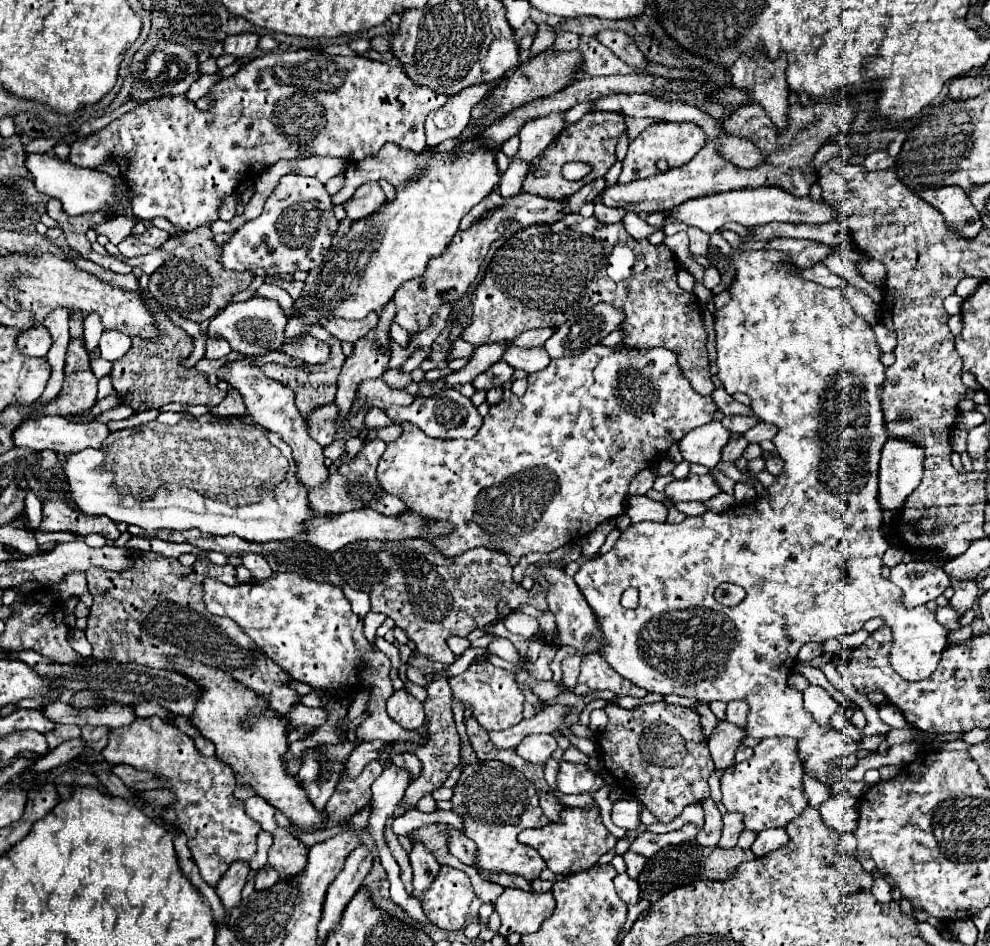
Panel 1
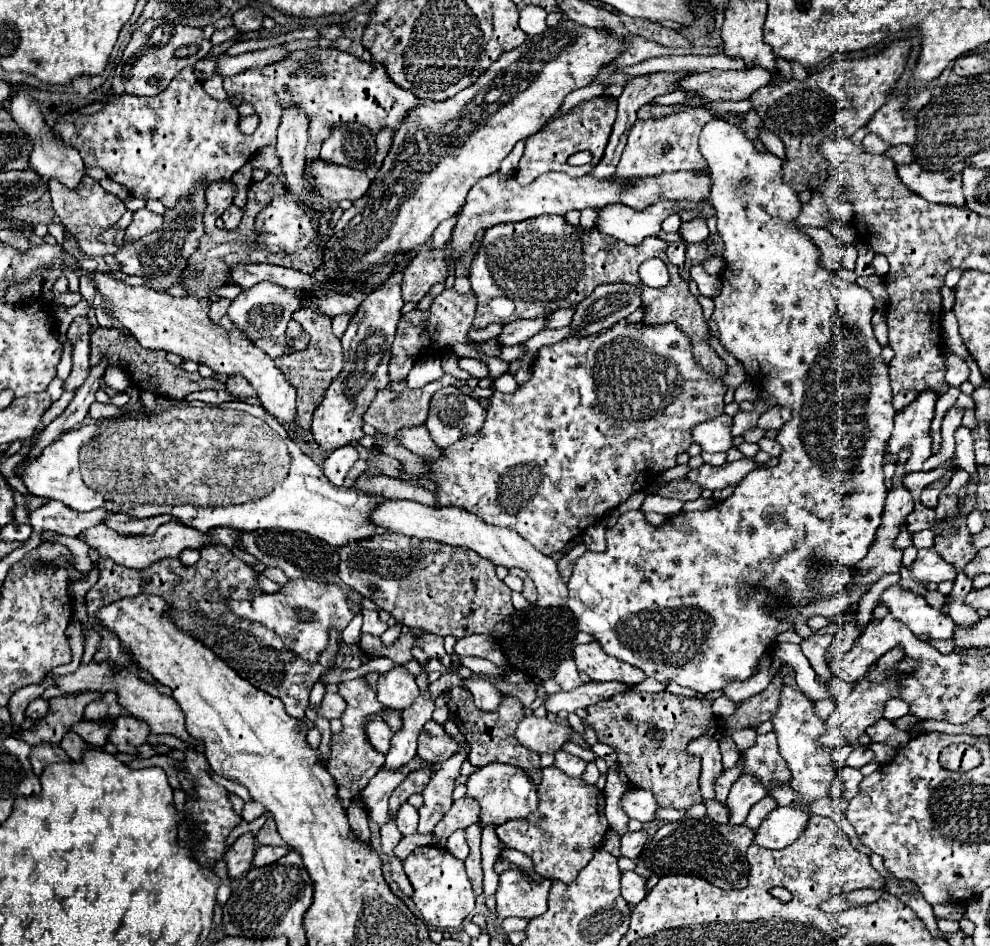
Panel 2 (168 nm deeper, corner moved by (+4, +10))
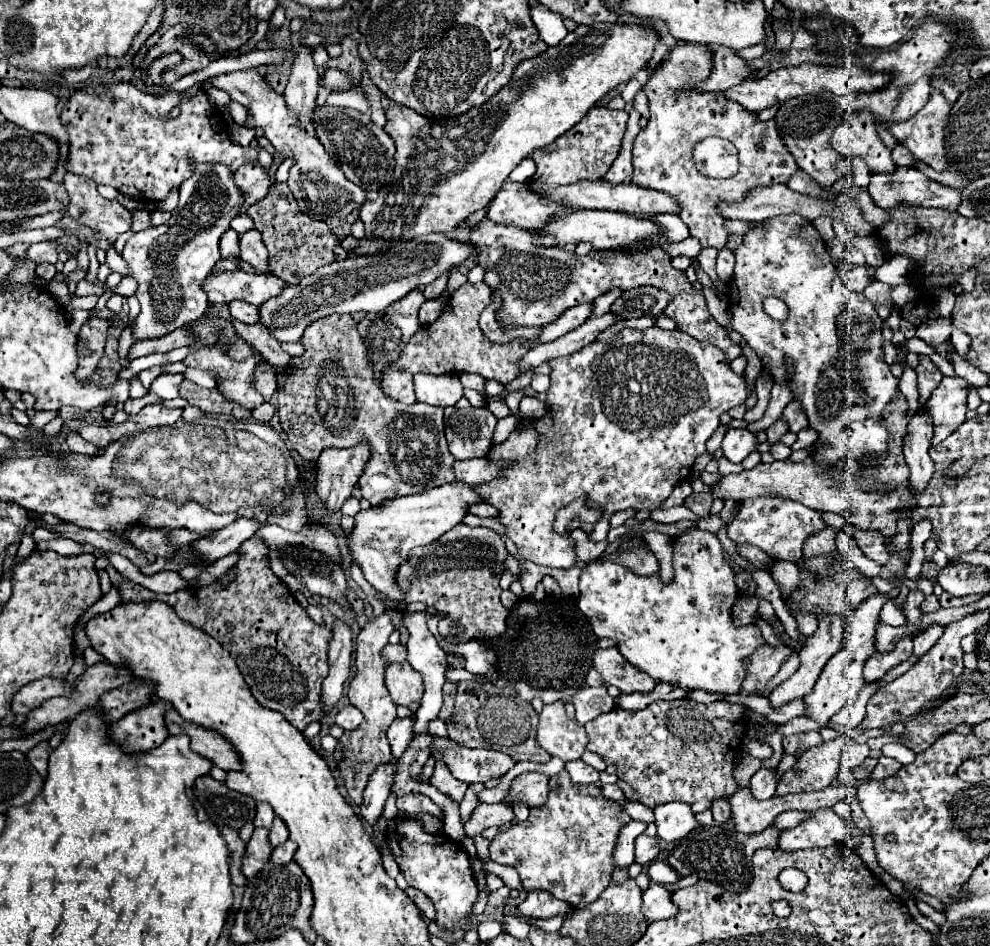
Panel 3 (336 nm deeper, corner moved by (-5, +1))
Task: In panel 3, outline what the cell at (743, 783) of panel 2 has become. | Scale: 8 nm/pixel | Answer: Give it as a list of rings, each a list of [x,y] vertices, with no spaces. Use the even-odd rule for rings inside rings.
[[[759,769],[751,777],[751,793],[755,799],[771,799],[777,787],[777,773],[775,769]]]

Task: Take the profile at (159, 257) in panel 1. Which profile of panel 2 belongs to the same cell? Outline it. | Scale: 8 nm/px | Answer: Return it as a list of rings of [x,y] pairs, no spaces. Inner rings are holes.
[[[200,188],[192,200],[182,200],[174,210],[166,210],[164,226],[158,232],[152,232],[136,242],[124,242],[122,248],[116,252],[116,260],[122,264],[122,270],[126,274],[138,274],[148,276],[152,280],[152,290],[164,292],[168,286],[176,284],[180,280],[182,270],[186,268],[188,256],[196,250],[200,236],[204,234],[202,224],[202,212],[204,212],[204,190]]]

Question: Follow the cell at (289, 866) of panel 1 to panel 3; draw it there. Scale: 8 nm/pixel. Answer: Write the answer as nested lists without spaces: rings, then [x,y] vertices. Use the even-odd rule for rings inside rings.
[[[275,817],[273,827],[271,827],[271,831],[269,831],[269,841],[271,841],[271,845],[273,845],[273,847],[283,845],[287,839],[289,839],[287,825],[285,825],[285,823],[283,823],[279,817]]]

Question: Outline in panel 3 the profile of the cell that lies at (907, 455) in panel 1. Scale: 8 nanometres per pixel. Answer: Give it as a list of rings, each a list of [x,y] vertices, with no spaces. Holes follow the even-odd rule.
[[[943,377],[941,385],[933,391],[927,401],[927,413],[935,423],[932,446],[943,442],[965,421],[969,387],[961,377]]]

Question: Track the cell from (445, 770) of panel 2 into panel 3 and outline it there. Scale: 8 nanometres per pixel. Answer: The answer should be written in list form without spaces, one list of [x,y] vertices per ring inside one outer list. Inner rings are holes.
[[[441,761],[435,763],[435,771],[431,775],[431,785],[435,785],[441,793],[449,795],[453,801],[461,801],[467,791],[467,785],[463,781],[457,781],[449,773],[449,769],[445,769],[445,765],[441,765]]]

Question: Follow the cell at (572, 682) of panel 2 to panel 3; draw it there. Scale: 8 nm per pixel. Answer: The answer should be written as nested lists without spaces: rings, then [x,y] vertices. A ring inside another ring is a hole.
[[[585,687],[581,689],[575,697],[573,697],[573,705],[575,705],[575,717],[581,725],[593,721],[595,717],[609,713],[615,707],[613,697],[609,697],[607,687]]]

